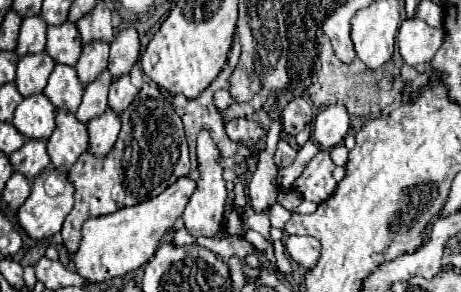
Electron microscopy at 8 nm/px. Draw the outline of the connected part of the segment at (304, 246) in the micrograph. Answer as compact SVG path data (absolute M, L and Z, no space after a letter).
M290 235L286 241L286 251L296 263L304 265L306 269L312 269L320 259L320 241L314 237Z

